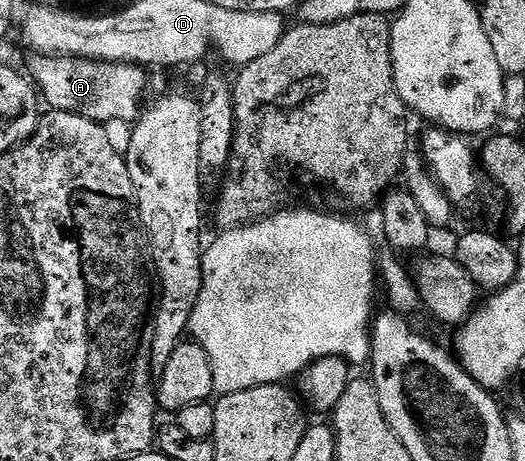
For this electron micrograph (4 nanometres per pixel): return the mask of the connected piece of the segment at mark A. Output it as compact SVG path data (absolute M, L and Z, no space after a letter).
M35 54L31 58L30 79L48 109L77 112L104 126L110 125L110 120L134 122L139 119L141 105L144 103L143 91L147 88L147 76L143 73L146 71L140 65L77 60L73 56Z

